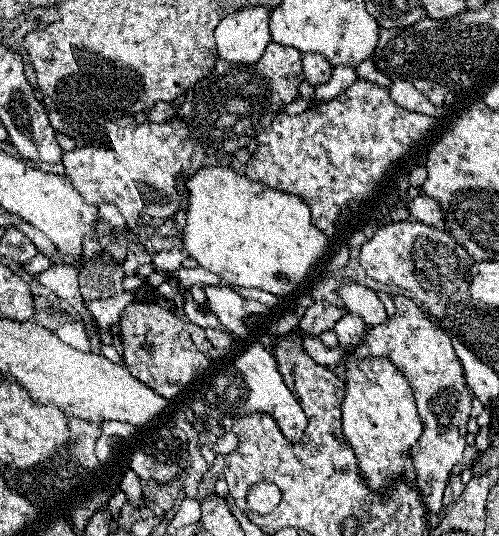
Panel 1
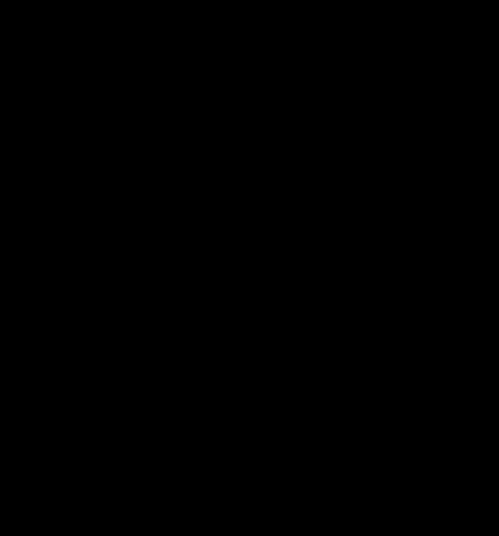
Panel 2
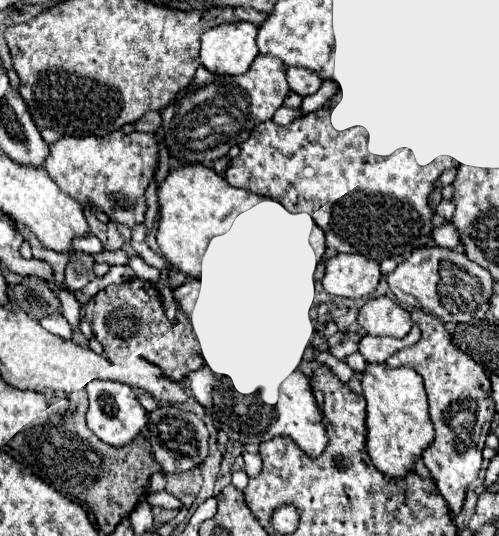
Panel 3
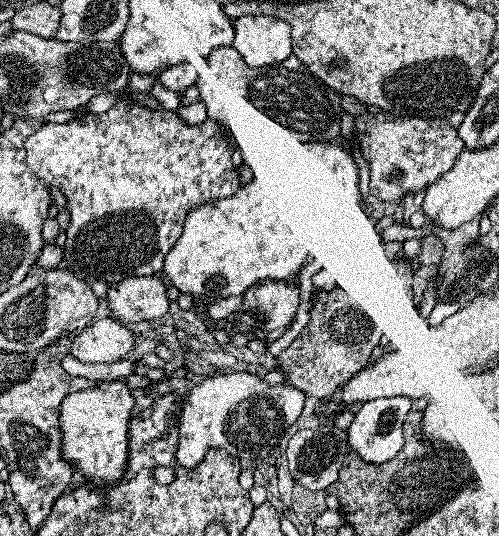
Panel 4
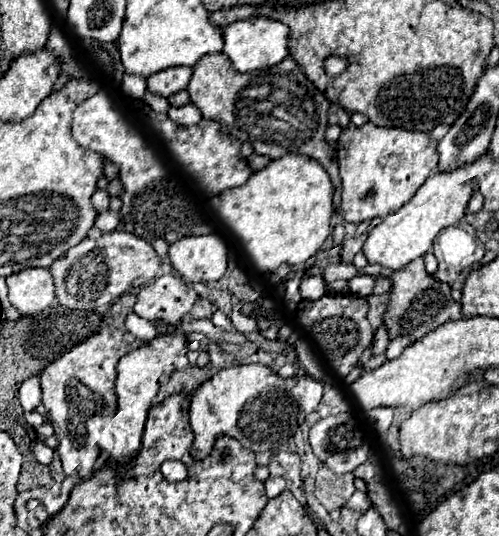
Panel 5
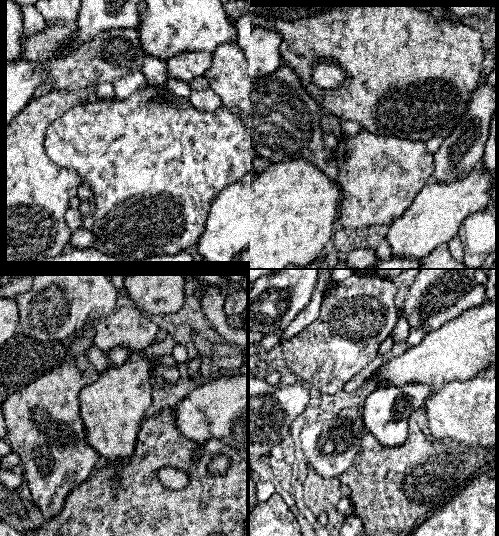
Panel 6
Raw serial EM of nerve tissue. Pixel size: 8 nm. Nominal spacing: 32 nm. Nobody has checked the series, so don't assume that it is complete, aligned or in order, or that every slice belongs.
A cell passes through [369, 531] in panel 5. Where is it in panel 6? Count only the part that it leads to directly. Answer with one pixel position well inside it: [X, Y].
[352, 535]

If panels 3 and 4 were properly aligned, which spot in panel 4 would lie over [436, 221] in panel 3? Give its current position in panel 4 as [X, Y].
[57, 239]

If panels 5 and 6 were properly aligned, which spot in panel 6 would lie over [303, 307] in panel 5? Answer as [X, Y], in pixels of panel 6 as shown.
[332, 287]

